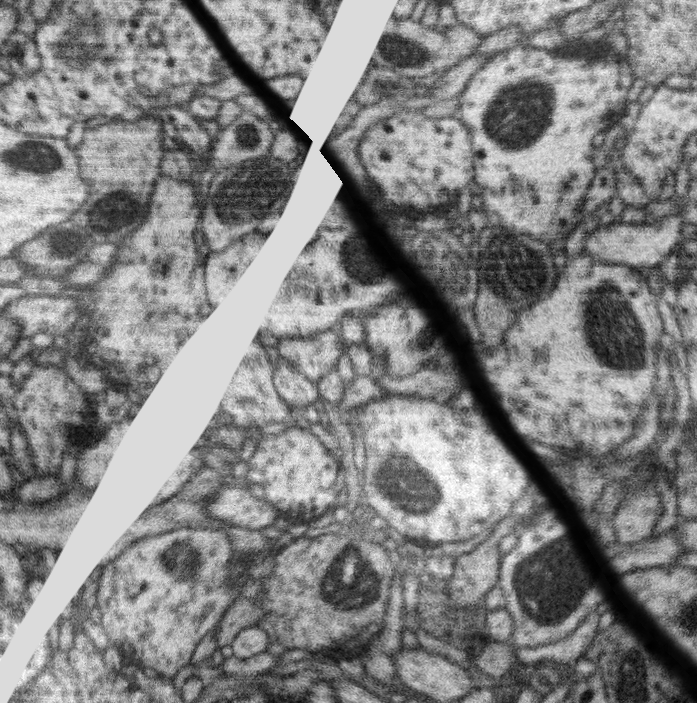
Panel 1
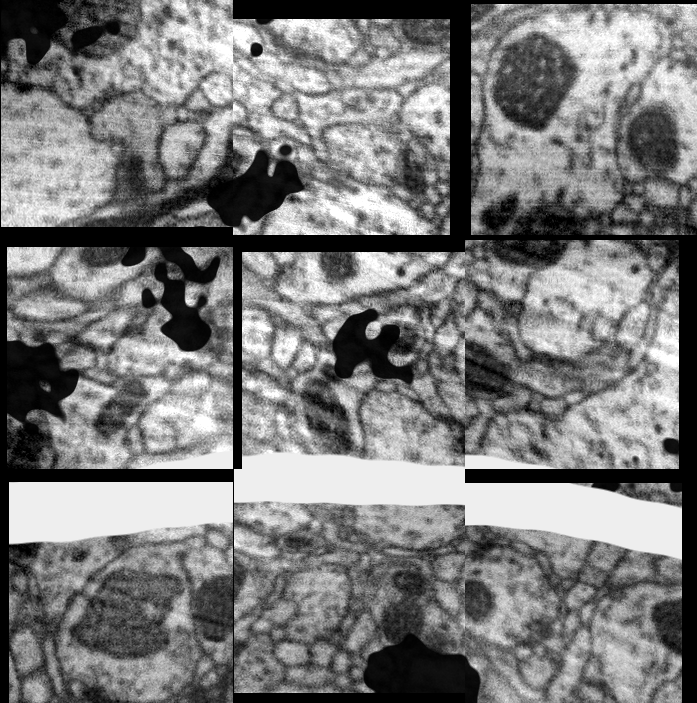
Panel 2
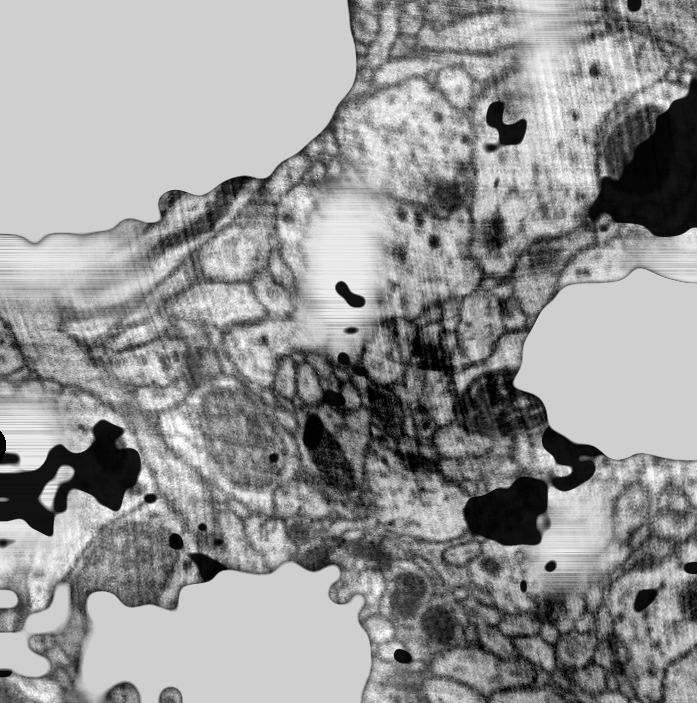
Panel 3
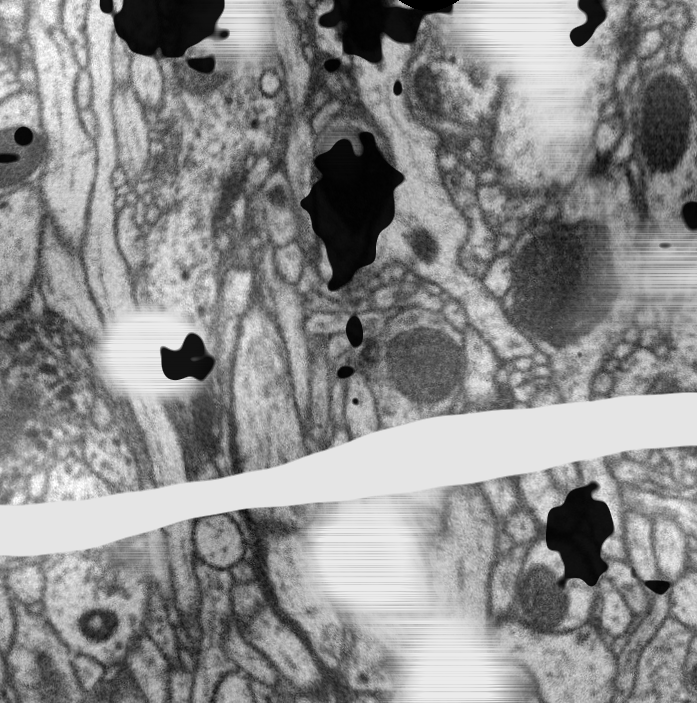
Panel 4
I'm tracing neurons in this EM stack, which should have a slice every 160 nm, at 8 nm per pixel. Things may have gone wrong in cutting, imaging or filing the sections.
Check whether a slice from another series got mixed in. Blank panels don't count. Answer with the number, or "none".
4

